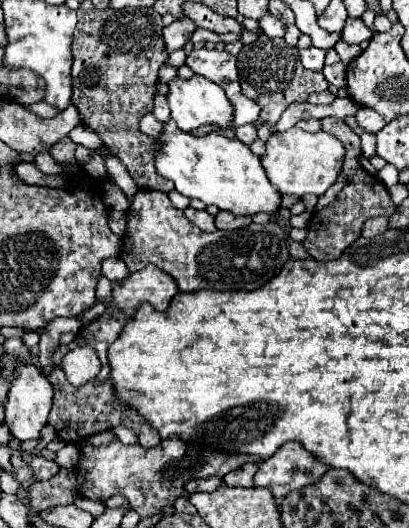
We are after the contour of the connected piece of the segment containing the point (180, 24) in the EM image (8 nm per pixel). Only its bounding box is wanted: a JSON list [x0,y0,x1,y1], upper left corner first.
[163,18,195,54]

